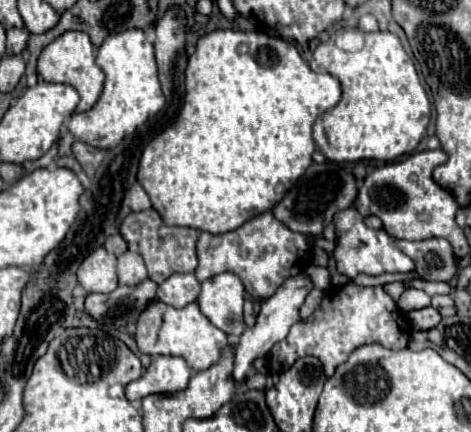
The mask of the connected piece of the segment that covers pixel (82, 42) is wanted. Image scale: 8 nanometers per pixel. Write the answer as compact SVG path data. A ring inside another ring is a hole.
M67 31L61 37L57 37L55 41L51 41L39 55L37 59L37 73L45 79L45 81L53 81L53 83L67 83L71 87L77 89L81 101L77 105L77 111L89 111L103 89L103 71L95 65L95 55L93 55L93 45L89 41L89 37L81 31Z

